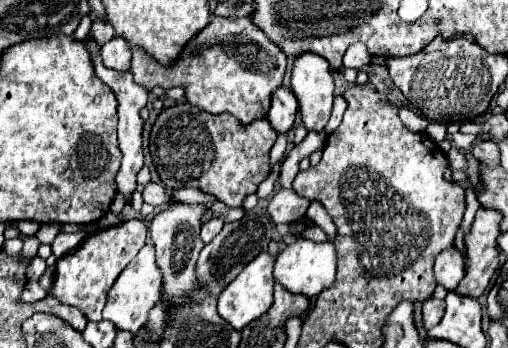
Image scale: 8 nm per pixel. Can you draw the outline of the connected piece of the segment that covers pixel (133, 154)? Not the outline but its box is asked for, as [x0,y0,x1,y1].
[92,55,148,199]

